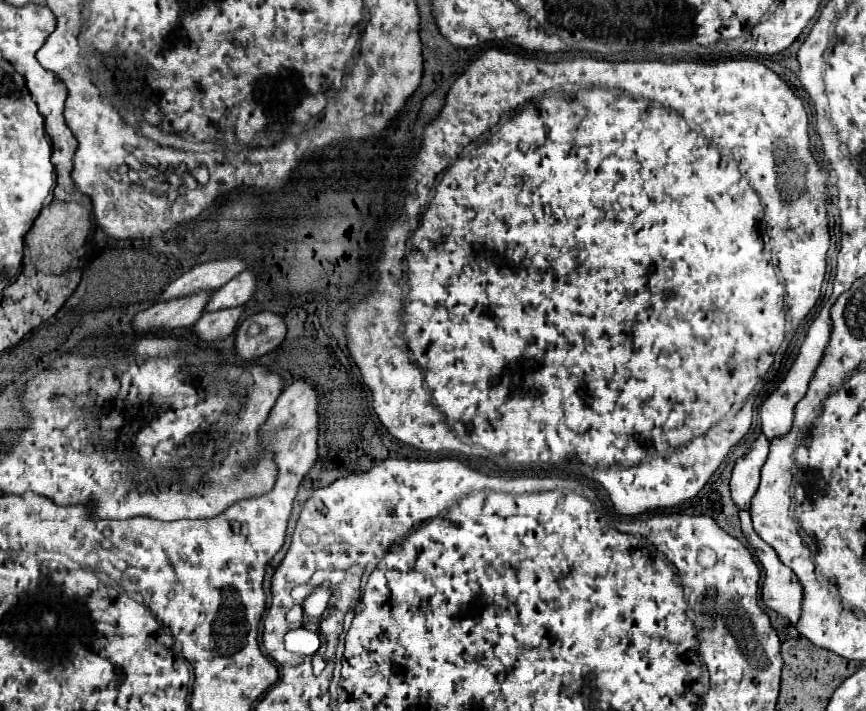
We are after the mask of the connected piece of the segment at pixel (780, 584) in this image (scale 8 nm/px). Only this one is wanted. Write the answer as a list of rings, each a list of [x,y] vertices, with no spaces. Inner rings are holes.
[[[740,511],[740,521],[742,521],[742,531],[744,531],[748,543],[750,543],[750,547],[754,549],[756,559],[758,559],[758,563],[760,563],[762,569],[764,569],[764,585],[762,585],[762,599],[764,599],[764,603],[766,603],[772,611],[776,611],[776,613],[780,613],[782,617],[786,617],[792,625],[796,625],[796,623],[800,621],[800,615],[802,615],[802,599],[804,599],[802,585],[800,585],[800,581],[798,581],[798,577],[794,575],[794,571],[790,571],[790,569],[778,559],[776,551],[756,535],[756,531],[754,531],[754,527],[752,527],[750,513]]]

